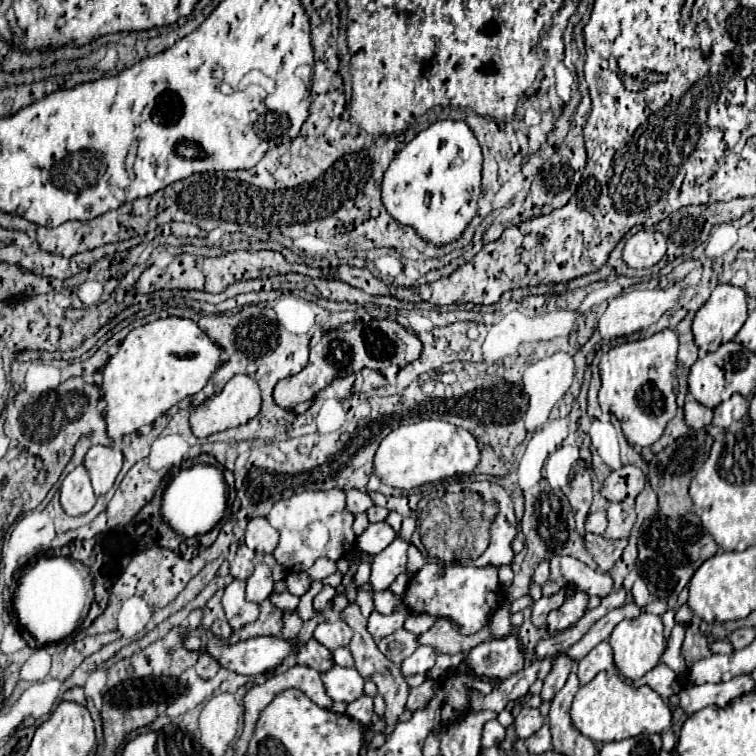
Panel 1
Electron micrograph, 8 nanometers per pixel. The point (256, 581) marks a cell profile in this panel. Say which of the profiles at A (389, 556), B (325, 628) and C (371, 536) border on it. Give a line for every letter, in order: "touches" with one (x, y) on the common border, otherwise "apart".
A: apart
B: apart
C: apart

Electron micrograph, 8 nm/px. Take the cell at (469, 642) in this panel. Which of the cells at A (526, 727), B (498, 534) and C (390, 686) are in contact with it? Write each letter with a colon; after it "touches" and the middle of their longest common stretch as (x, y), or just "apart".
A: apart
B: apart
C: apart

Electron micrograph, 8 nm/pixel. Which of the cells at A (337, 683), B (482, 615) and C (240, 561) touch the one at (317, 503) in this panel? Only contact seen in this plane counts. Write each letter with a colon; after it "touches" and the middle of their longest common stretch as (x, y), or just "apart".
A: apart
B: apart
C: apart

